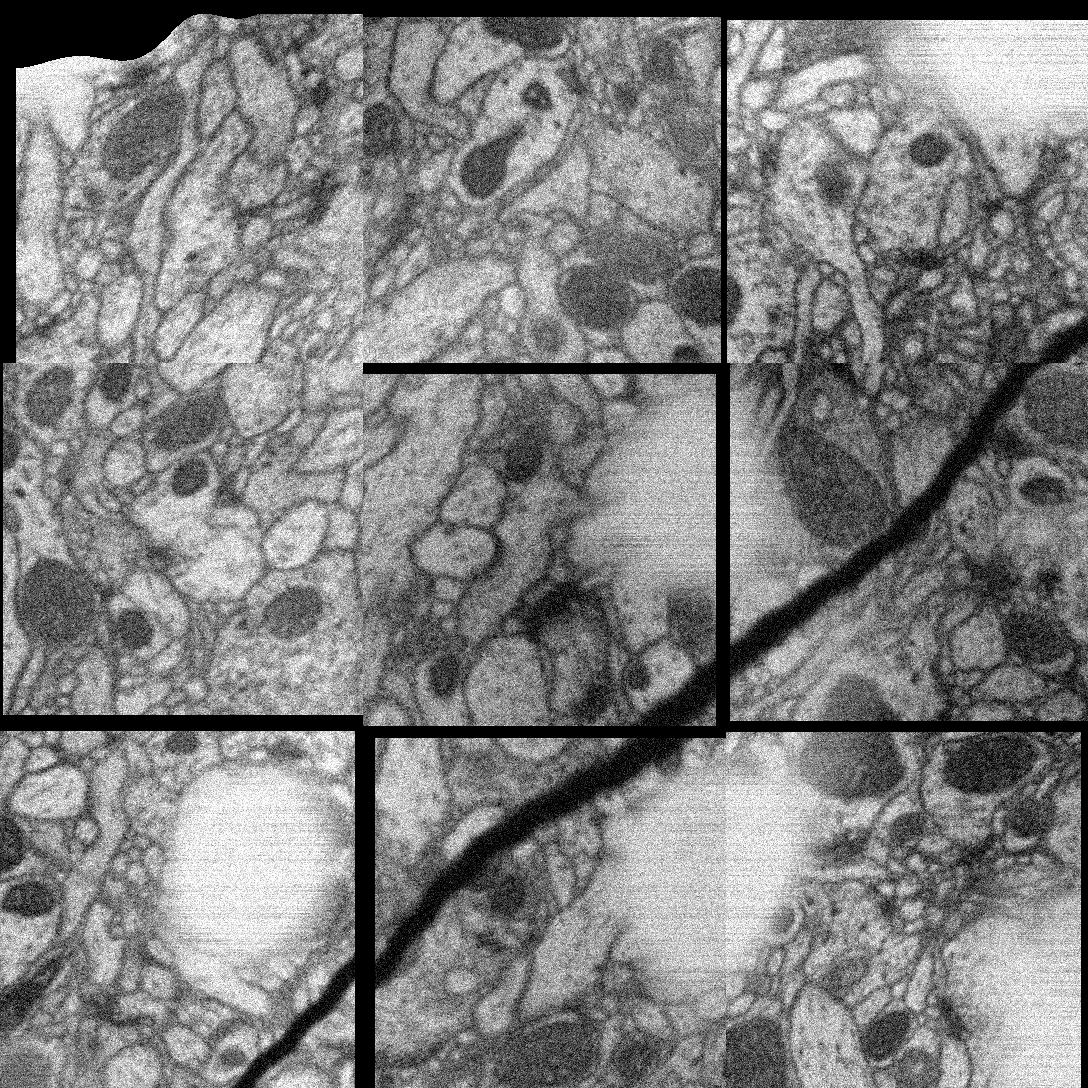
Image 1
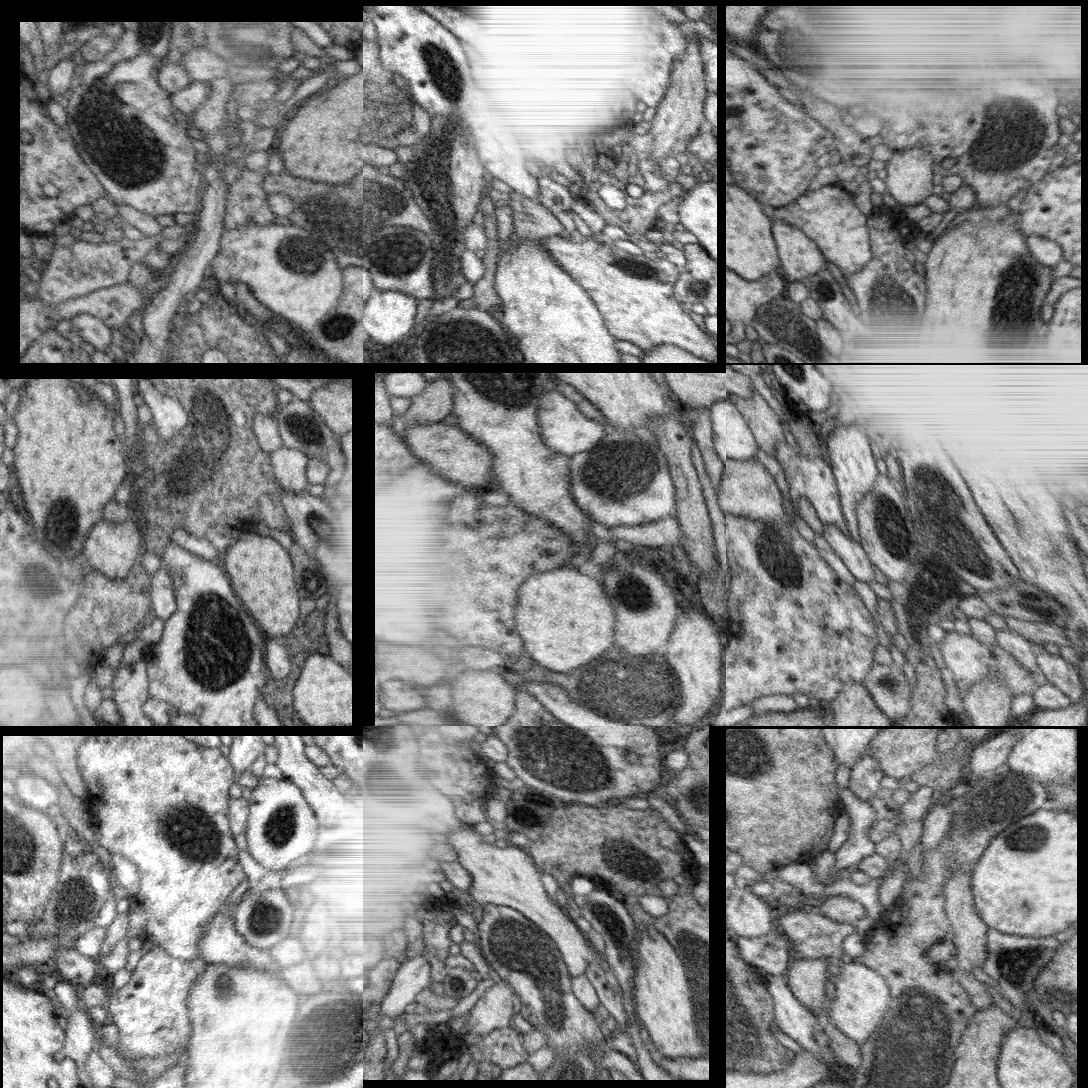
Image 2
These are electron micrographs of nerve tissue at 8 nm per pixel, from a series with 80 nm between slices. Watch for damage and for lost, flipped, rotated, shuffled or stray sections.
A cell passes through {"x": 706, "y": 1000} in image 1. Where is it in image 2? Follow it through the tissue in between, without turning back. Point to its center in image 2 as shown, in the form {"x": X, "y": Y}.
{"x": 365, "y": 953}

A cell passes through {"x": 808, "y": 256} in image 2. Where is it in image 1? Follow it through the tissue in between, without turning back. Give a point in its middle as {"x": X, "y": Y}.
{"x": 179, "y": 321}

